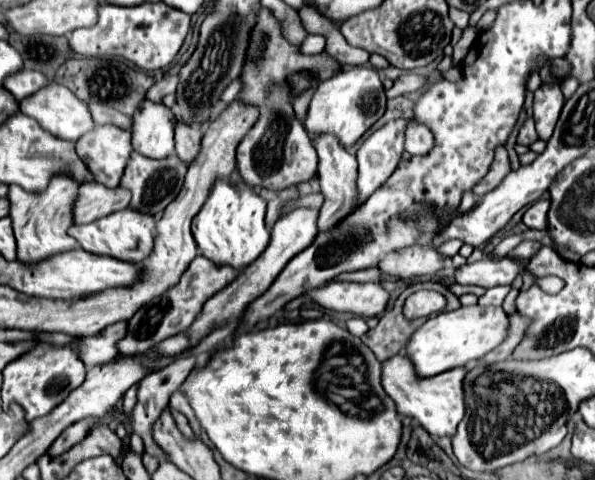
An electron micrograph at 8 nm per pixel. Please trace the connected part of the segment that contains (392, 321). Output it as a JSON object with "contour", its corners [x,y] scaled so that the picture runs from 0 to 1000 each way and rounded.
{"contour":[[[711,585],[711,590],[694,590],[687,594],[664,627],[661,644],[644,652],[644,660],[637,665],[634,681],[630,685],[620,685],[613,698],[607,698],[607,710],[630,735],[630,744],[644,756],[647,748],[657,748],[664,740],[671,740],[677,731],[677,719],[684,715],[687,698],[714,673],[714,665],[681,665],[677,660],[677,627],[704,606],[704,602],[734,602],[741,615],[748,615],[751,623],[751,648],[761,648],[761,644],[771,644],[775,631],[771,623],[745,594],[731,590],[731,585]]]}

